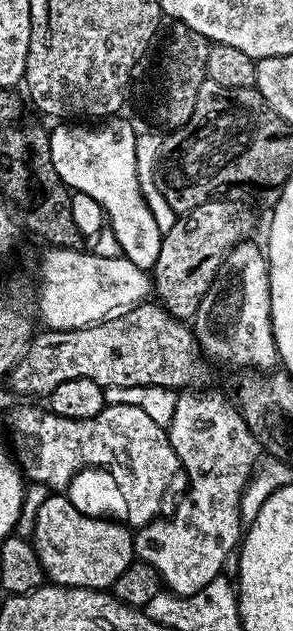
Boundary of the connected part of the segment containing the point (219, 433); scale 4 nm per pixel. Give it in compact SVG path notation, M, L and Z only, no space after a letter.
M181 391L177 393L177 402L175 403L175 415L171 415L171 423L167 426L167 432L169 434L169 442L171 447L175 451L180 468L183 473L189 476L189 490L185 493L185 498L177 505L177 510L174 511L173 517L169 517L166 521L162 519L154 519L152 521L146 521L140 527L141 530L136 530L133 533L133 556L138 561L147 563L151 567L155 567L155 571L161 577L161 584L170 593L174 593L176 597L186 597L187 595L195 595L195 591L203 591L203 587L207 587L207 583L211 583L211 579L222 576L225 564L230 561L234 556L235 550L240 546L243 540L243 522L241 519L241 497L245 493L245 488L250 479L252 479L254 472L262 460L263 450L260 441L249 430L249 427L240 408L236 404L233 405L224 397L221 393L197 393L201 391Z

